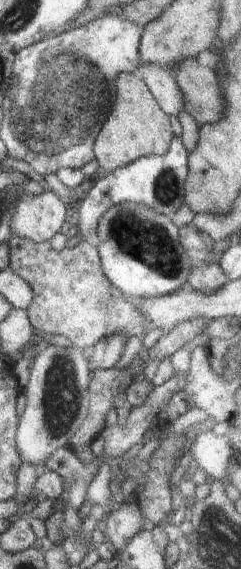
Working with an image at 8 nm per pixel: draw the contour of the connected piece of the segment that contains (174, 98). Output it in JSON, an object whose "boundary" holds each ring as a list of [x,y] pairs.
{"boundary":[[[147,62],[147,64],[141,63],[136,73],[155,96],[165,114],[177,115],[184,110],[183,96],[169,69]]]}

